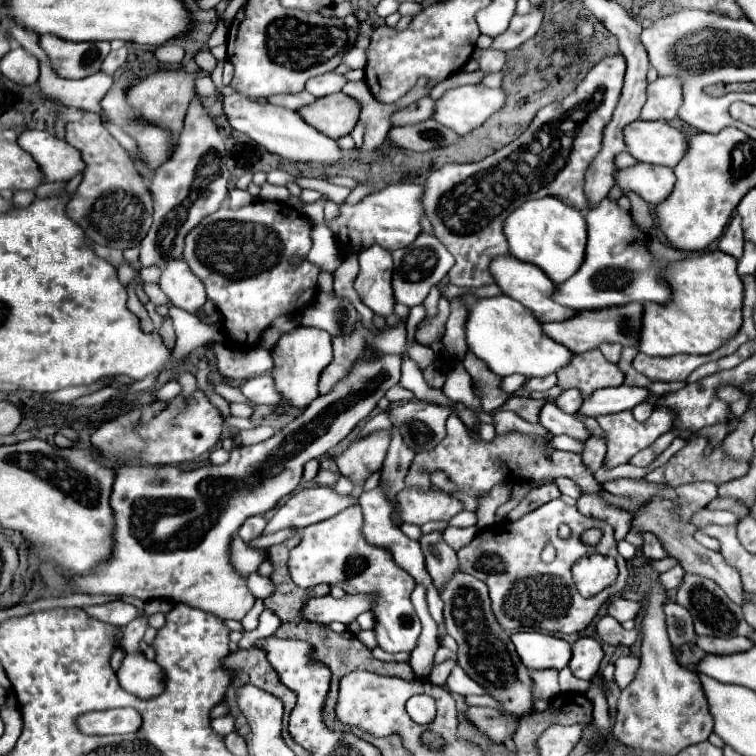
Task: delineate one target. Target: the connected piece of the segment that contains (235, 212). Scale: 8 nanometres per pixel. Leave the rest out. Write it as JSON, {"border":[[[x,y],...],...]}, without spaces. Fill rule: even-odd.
{"border":[[[254,201],[240,209],[230,209],[222,205],[216,213],[206,215],[184,239],[184,259],[188,261],[192,273],[204,283],[208,299],[224,315],[224,331],[234,345],[254,347],[262,333],[280,315],[290,315],[302,307],[308,307],[318,293],[318,273],[320,269],[312,265],[306,255],[312,247],[310,239],[312,223],[306,215],[286,203]],[[290,257],[302,257],[298,265],[290,263]]]}

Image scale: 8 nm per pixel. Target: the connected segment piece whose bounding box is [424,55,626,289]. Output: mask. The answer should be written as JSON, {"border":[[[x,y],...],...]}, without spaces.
{"border":[[[622,55],[602,59],[588,71],[578,89],[562,101],[540,109],[528,129],[510,145],[478,163],[444,165],[430,173],[424,185],[424,205],[434,235],[456,259],[448,271],[450,283],[464,289],[494,283],[488,269],[490,261],[498,255],[510,255],[504,223],[522,203],[550,195],[578,211],[588,209],[590,201],[584,193],[584,175],[602,149],[602,131],[618,103],[624,71],[626,61]]]}

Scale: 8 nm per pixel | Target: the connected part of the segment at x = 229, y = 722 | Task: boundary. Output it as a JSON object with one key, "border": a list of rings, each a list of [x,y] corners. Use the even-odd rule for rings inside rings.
{"border":[[[224,715],[224,717],[218,717],[212,721],[212,729],[220,735],[220,737],[226,737],[228,733],[234,731],[234,717],[230,715]]]}

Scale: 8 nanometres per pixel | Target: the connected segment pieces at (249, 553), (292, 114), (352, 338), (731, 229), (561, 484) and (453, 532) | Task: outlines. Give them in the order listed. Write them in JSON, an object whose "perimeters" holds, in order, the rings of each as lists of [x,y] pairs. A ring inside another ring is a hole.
{"perimeters":[[[[234,535],[232,543],[230,543],[230,563],[234,567],[234,571],[242,577],[248,577],[250,573],[254,573],[258,569],[258,565],[266,559],[266,551],[260,549],[248,549],[246,543]]],[[[240,93],[224,97],[222,103],[224,103],[224,113],[226,113],[232,129],[246,133],[256,143],[266,147],[270,153],[276,153],[284,159],[298,161],[298,163],[326,163],[326,165],[332,165],[332,163],[338,163],[342,159],[342,149],[338,147],[338,143],[334,139],[326,137],[324,133],[320,133],[318,129],[314,129],[312,125],[308,125],[300,117],[300,113],[296,113],[296,111],[274,107],[270,103],[262,105],[262,103],[250,101],[248,97],[244,97]]],[[[358,321],[356,329],[350,335],[338,335],[332,339],[334,359],[332,359],[332,365],[328,365],[322,371],[322,381],[320,381],[322,395],[330,393],[332,387],[348,375],[352,365],[358,361],[360,351],[364,349],[368,337],[370,337],[370,331],[362,325],[362,321]]],[[[734,217],[734,219],[730,221],[730,225],[726,227],[724,235],[720,237],[720,241],[718,241],[718,249],[720,249],[722,253],[728,253],[728,255],[740,259],[740,257],[742,257],[742,247],[744,247],[742,225],[740,225],[738,217]]],[[[558,477],[556,481],[554,481],[554,479],[550,479],[550,483],[558,485],[558,489],[560,489],[560,493],[562,493],[562,495],[568,495],[568,497],[574,497],[574,499],[578,499],[578,497],[580,497],[580,491],[578,491],[576,483],[574,483],[574,481],[570,481],[570,479]]],[[[448,527],[446,529],[446,543],[454,549],[462,549],[464,545],[468,545],[474,535],[478,533],[478,527],[468,527],[468,529],[458,529],[458,527]]]]}

